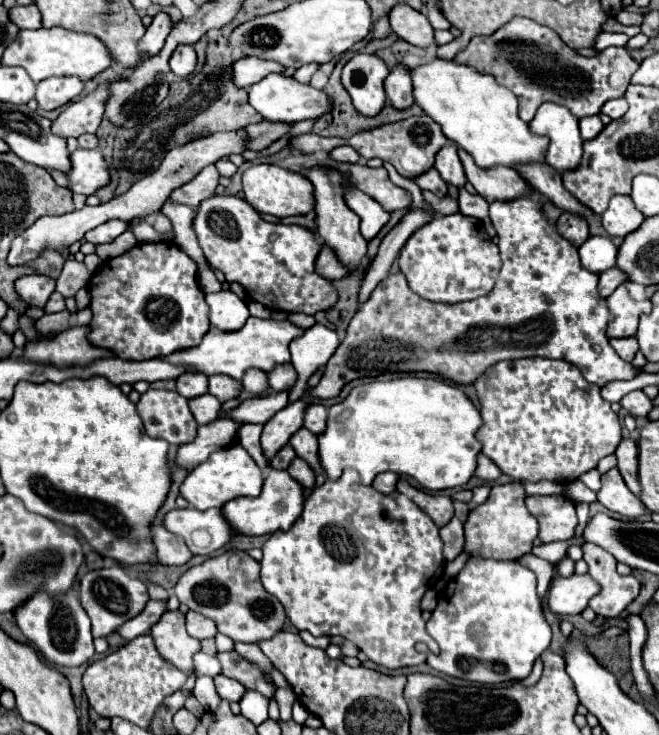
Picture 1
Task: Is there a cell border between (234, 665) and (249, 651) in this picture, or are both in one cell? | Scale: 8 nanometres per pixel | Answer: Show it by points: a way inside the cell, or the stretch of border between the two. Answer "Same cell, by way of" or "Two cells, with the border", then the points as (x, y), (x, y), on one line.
Two cells, with the border (234, 649), (242, 658), (257, 666), (264, 673), (264, 676), (273, 683)

